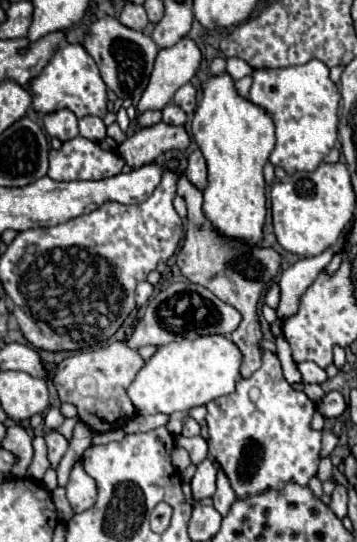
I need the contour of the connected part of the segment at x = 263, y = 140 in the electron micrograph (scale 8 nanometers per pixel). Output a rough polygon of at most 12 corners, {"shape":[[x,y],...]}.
{"shape":[[228,74],[204,82],[192,134],[204,216],[262,242],[274,122]]}

